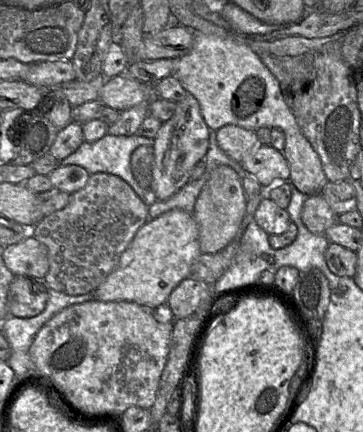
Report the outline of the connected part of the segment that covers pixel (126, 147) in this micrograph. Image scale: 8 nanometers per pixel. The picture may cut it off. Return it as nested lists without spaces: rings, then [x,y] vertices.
[[[111,135],[94,142],[84,141],[80,147],[64,158],[60,166],[78,165],[90,174],[104,172],[122,178],[144,201],[144,191],[135,179],[130,165],[132,152],[139,146],[153,146],[153,139],[131,135]]]

